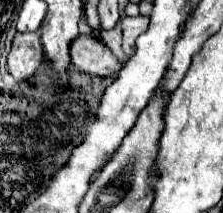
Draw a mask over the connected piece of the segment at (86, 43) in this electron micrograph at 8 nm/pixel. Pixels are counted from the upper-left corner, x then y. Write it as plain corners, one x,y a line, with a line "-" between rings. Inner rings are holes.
79,35
71,43
71,65
83,73
99,77
111,77
121,69
121,63
111,49
91,35

